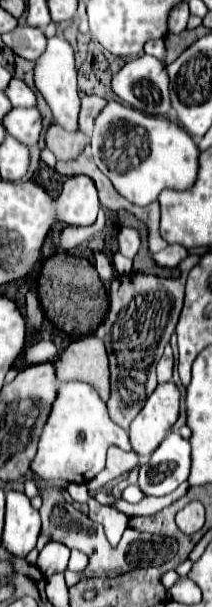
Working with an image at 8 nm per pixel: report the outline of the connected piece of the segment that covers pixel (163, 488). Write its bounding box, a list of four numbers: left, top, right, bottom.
[139,439,191,495]

